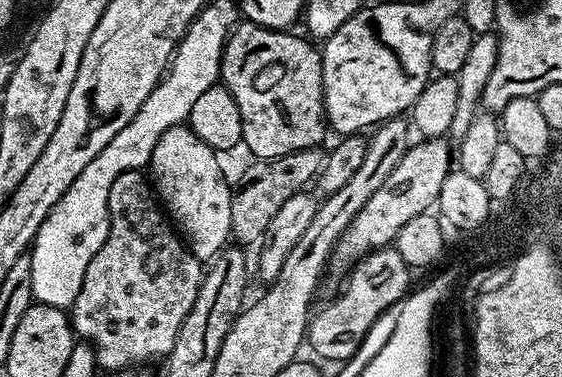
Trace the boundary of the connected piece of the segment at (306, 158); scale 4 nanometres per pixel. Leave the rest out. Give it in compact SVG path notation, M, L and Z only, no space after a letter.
M305 148L302 151L294 151L292 154L278 156L270 161L251 161L247 166L240 181L233 189L231 198L231 230L230 235L239 245L246 244L257 245L263 239L268 230L268 226L272 222L272 218L276 218L276 213L280 211L280 206L284 206L284 202L288 202L288 198L296 192L301 192L307 187L306 183L313 181L318 172L321 171L324 161L323 151L317 148Z

